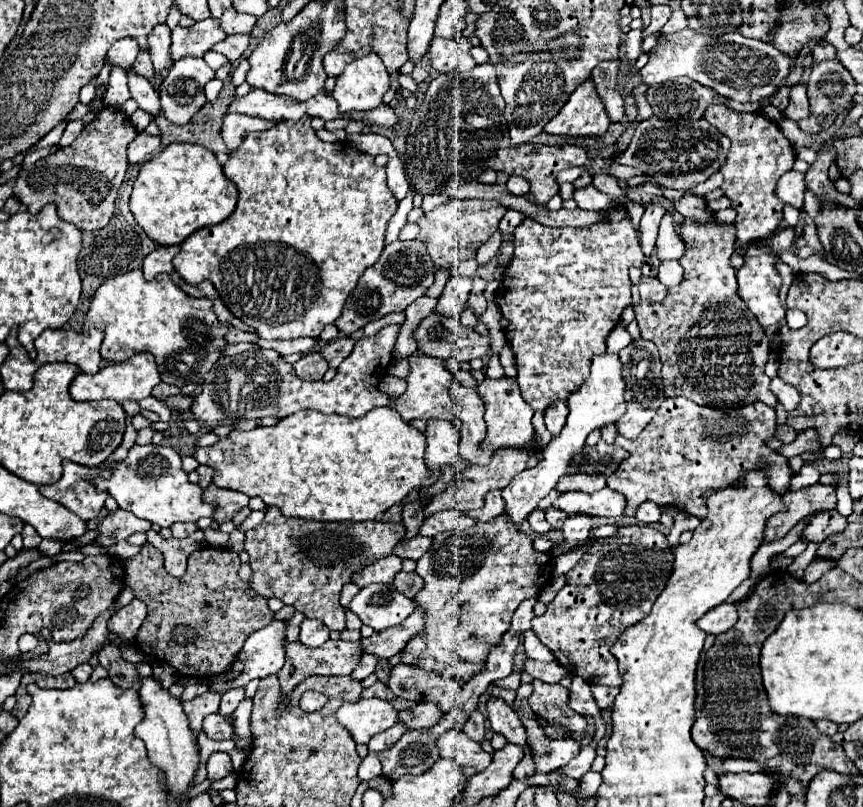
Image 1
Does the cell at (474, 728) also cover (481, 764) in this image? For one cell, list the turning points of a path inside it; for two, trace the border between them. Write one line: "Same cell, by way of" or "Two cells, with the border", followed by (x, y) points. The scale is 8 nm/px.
Two cells, with the border (462, 728), (463, 732), (466, 733), (466, 735), (470, 737), (470, 739), (473, 739), (474, 741), (476, 741), (476, 743), (481, 743)

